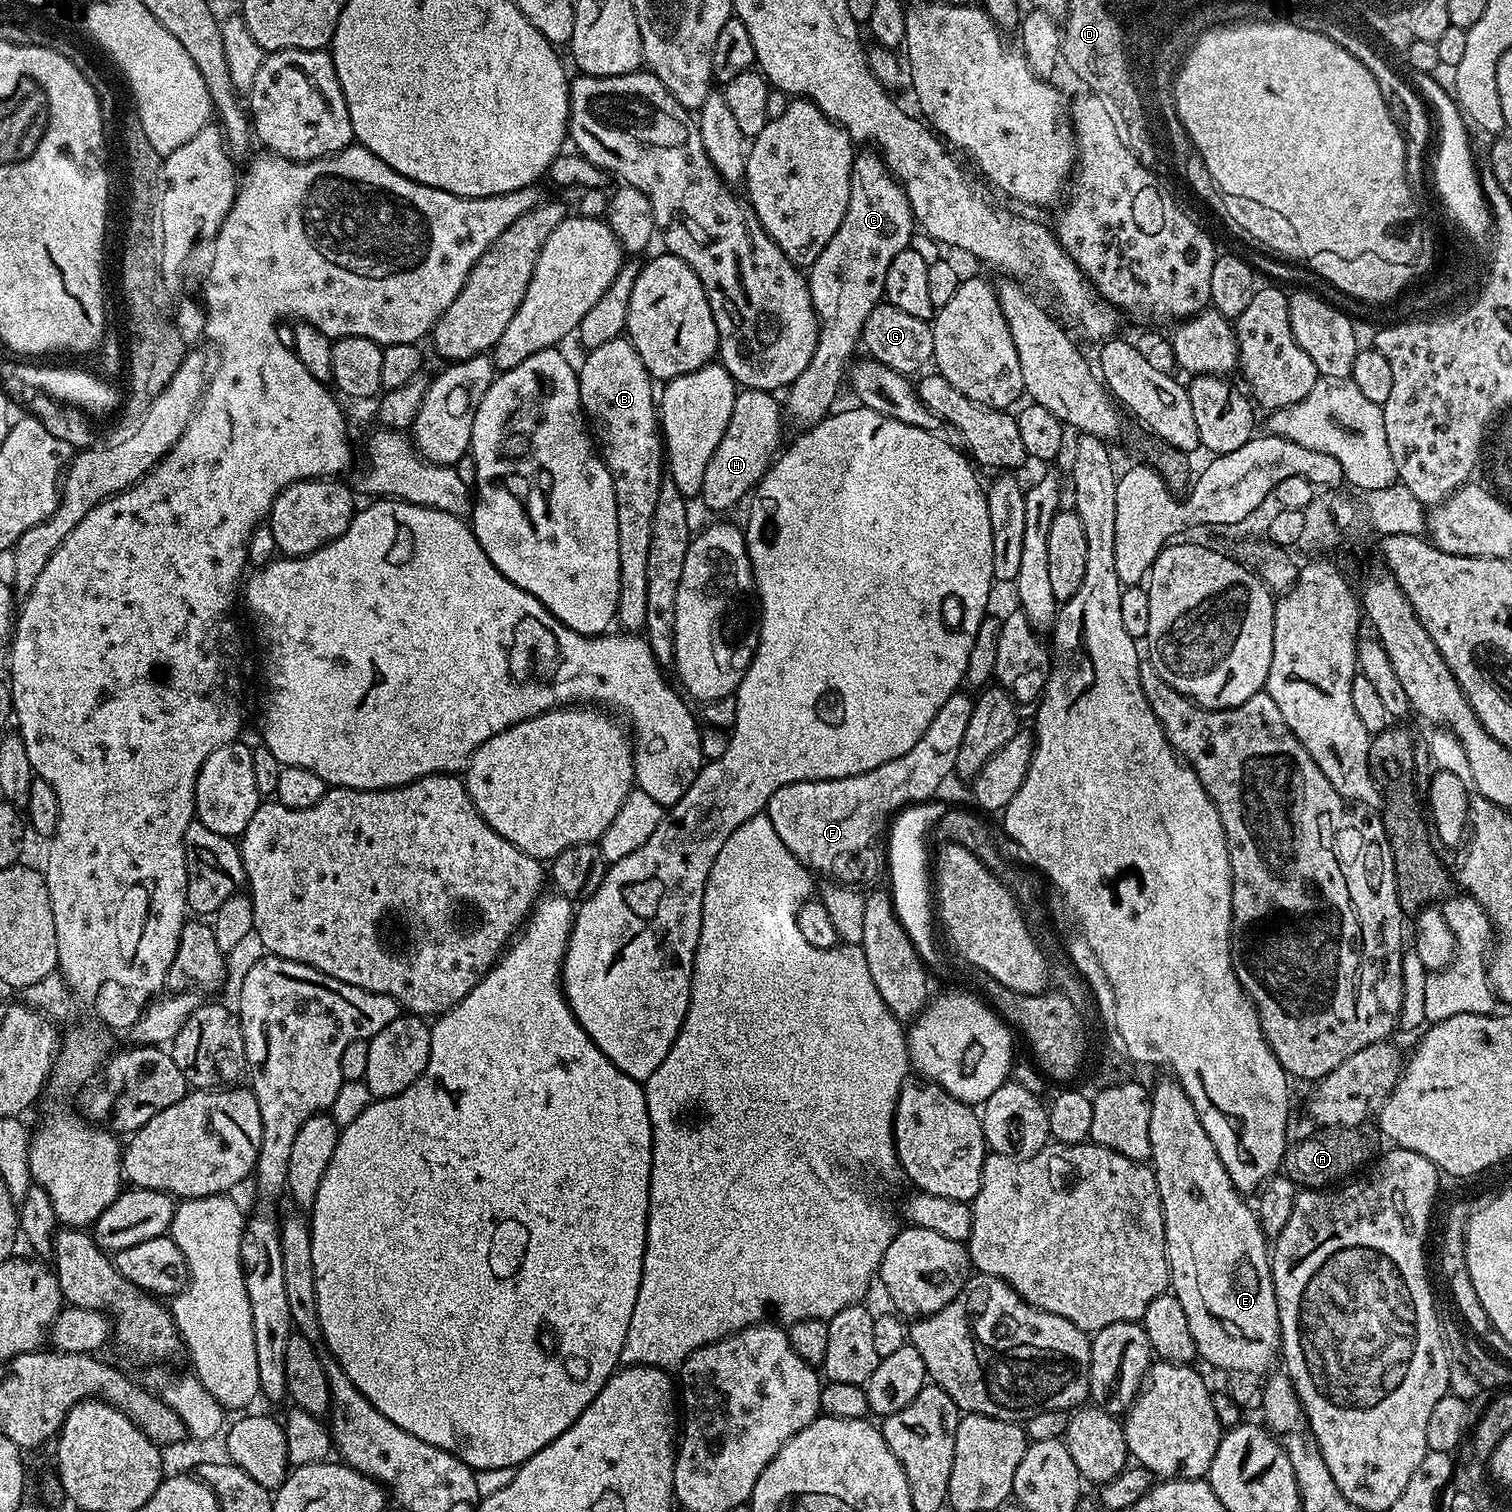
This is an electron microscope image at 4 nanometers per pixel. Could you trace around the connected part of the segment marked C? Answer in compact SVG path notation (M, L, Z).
M860 150L853 155L852 173L850 174L850 202L846 206L846 214L842 218L842 226L838 226L838 234L826 242L826 250L814 258L811 268L807 269L806 279L812 309L820 319L820 333L818 346L810 358L810 366L798 374L798 378L786 389L782 400L782 412L796 430L812 428L819 420L824 419L833 411L832 403L840 392L840 383L846 380L846 373L850 361L857 355L858 345L861 343L860 335L866 326L866 318L870 318L870 310L884 300L884 287L886 286L886 270L890 270L890 262L894 262L897 254L902 254L904 248L909 247L914 235L914 221L912 207L904 187L897 182L895 176L884 164L884 158L876 150Z

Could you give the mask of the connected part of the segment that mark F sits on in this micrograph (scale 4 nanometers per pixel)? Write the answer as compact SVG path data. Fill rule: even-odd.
M957 690L953 696L946 698L942 710L934 714L934 722L902 754L902 758L894 758L890 762L882 762L882 766L874 766L874 770L866 770L866 774L858 774L850 778L837 780L803 780L790 786L782 786L782 790L774 790L770 798L766 815L774 822L774 831L782 838L782 846L798 858L813 873L828 876L829 881L843 886L861 886L872 884L883 877L886 872L886 829L896 813L912 804L922 804L933 799L936 791L944 784L944 779L955 773L958 762L958 746L962 746L962 737L966 734L966 725L970 722L973 697L967 696L964 690Z

